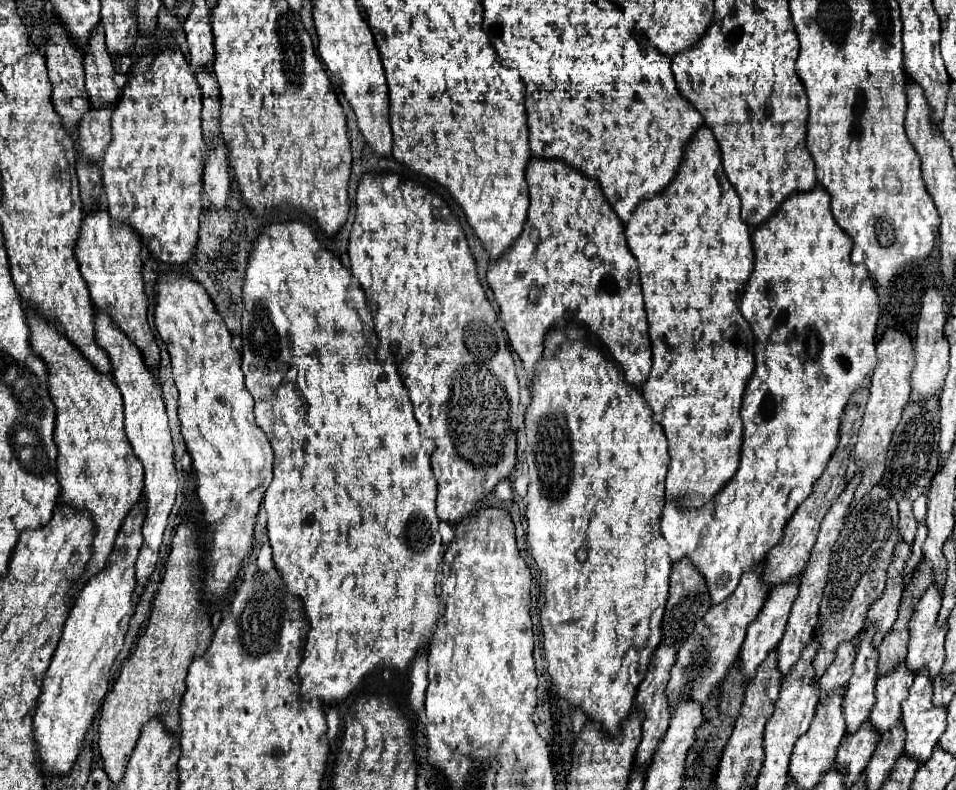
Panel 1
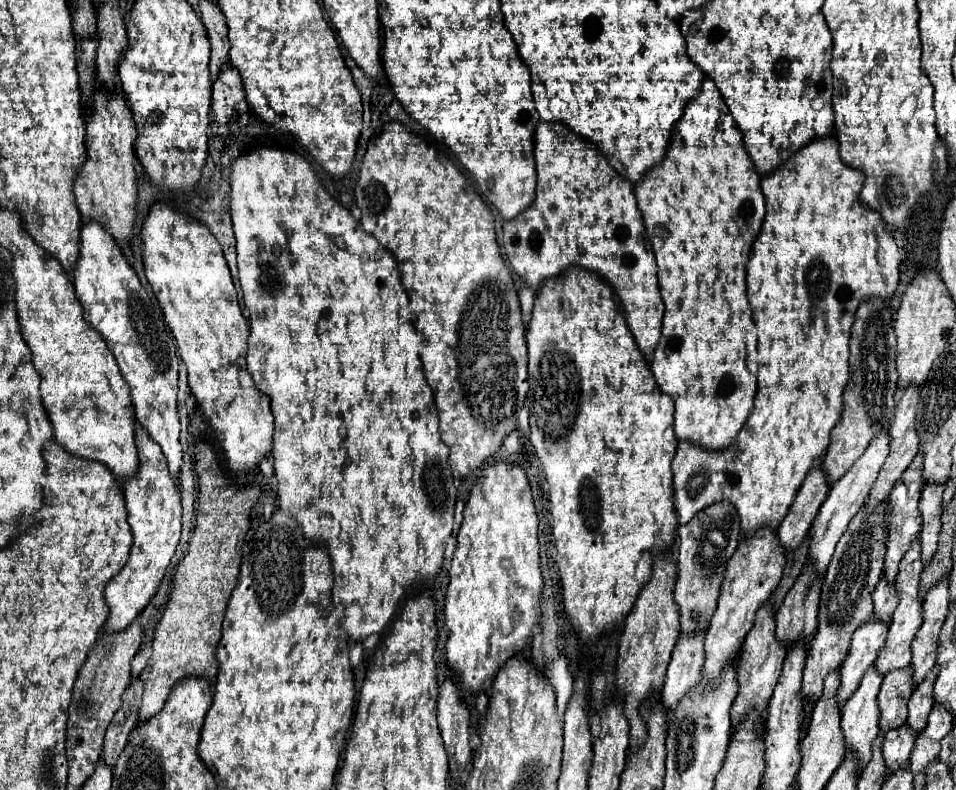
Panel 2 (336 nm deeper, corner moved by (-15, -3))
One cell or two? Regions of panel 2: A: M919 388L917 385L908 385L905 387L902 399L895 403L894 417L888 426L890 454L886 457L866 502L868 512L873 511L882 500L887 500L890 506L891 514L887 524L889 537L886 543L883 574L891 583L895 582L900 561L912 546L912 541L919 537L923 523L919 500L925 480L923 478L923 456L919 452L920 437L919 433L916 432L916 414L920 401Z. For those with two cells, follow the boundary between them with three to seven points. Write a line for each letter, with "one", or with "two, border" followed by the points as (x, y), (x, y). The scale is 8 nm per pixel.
A: two, border (919, 452), (911, 459), (910, 464), (894, 483), (887, 494), (887, 499)

